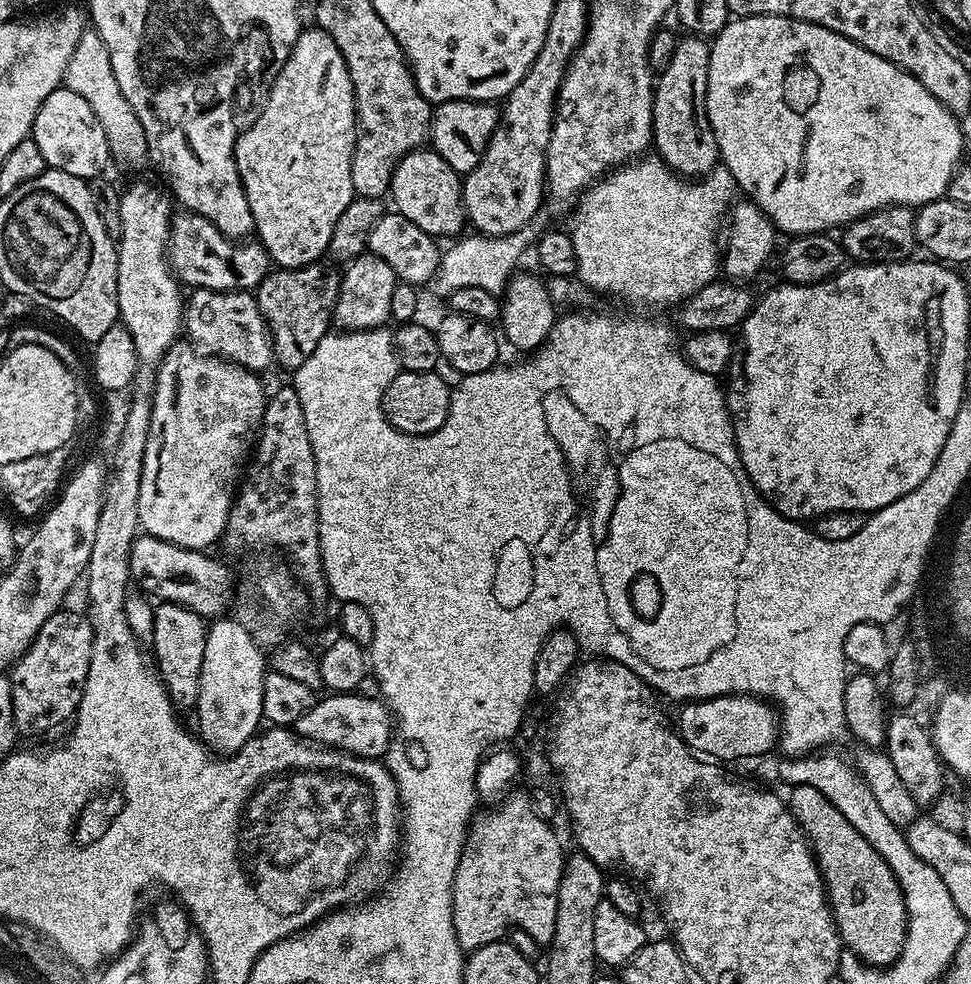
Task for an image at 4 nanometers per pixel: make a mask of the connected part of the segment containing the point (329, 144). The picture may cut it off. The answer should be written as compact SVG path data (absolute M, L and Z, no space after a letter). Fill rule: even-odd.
M305 27L299 38L296 39L291 54L275 76L276 81L273 82L272 89L268 92L268 101L265 102L264 109L257 114L256 121L245 132L243 129L237 135L236 165L240 181L246 190L246 202L250 202L250 214L254 214L255 235L258 237L259 244L266 249L268 257L271 258L277 269L301 268L307 264L317 263L323 257L320 255L328 252L328 243L334 234L334 226L338 226L338 218L342 218L342 210L346 210L346 206L350 206L350 202L354 199L350 162L356 145L356 99L354 98L354 86L350 82L350 74L346 70L346 62L338 50L334 38L328 35L323 28Z

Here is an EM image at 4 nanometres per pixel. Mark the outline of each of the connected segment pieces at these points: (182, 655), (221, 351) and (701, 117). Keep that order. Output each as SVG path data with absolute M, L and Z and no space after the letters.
M160 602L153 614L153 644L150 647L154 663L168 687L168 693L177 709L191 709L198 698L198 678L202 674L202 654L206 654L208 629L205 617L199 616L182 604Z
M198 288L191 295L186 300L182 324L186 336L188 332L187 339L197 349L225 362L241 364L257 374L274 364L272 335L252 292L215 292Z
M685 35L677 43L671 62L663 69L661 76L664 77L661 80L659 77L656 97L652 103L652 144L655 155L681 178L703 178L717 167L720 159L706 110L711 53L707 39Z

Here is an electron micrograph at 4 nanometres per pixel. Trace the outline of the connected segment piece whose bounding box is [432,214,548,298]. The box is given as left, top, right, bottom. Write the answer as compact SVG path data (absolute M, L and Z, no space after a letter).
M538 214L530 219L528 225L516 230L514 234L488 236L480 233L471 233L472 236L465 235L456 241L449 249L446 248L441 253L439 268L432 281L432 287L442 298L446 298L454 290L465 286L477 286L478 289L486 290L487 293L501 295L517 269L516 264L520 258L535 245L541 233L543 233L548 224L543 217Z

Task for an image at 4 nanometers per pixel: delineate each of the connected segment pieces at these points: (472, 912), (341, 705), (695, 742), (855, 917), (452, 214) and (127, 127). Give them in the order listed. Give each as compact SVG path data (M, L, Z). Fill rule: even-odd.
M520 790L505 795L485 812L477 811L470 824L470 833L460 856L452 891L454 930L465 953L478 950L501 939L513 926L521 928L541 946L551 945L554 922L558 918L558 886L566 859L566 851L556 837L553 825L534 810L531 799Z
M350 692L321 695L316 704L296 720L295 731L313 744L325 744L356 756L383 757L392 744L394 717L383 699L360 695Z
M747 694L716 696L714 699L685 703L678 722L685 744L699 755L725 762L760 756L779 741L779 719L775 707L761 697Z
M814 786L791 787L788 811L803 830L824 879L833 923L841 943L872 967L888 967L900 957L908 933L905 896L885 859Z
M421 146L416 151L406 154L398 162L392 175L390 197L395 211L401 212L414 226L426 230L426 234L437 238L450 236L456 238L465 231L464 189L461 173L455 172L450 162L442 159L431 147Z
M86 30L66 66L63 87L74 90L81 98L90 102L90 110L98 114L98 122L102 122L102 130L106 130L108 150L124 164L132 168L140 168L148 160L146 134L142 130L142 122L138 122L138 114L126 102L126 94L118 90L118 78L114 78L114 66L110 66L110 50L106 50L106 42L94 30Z

